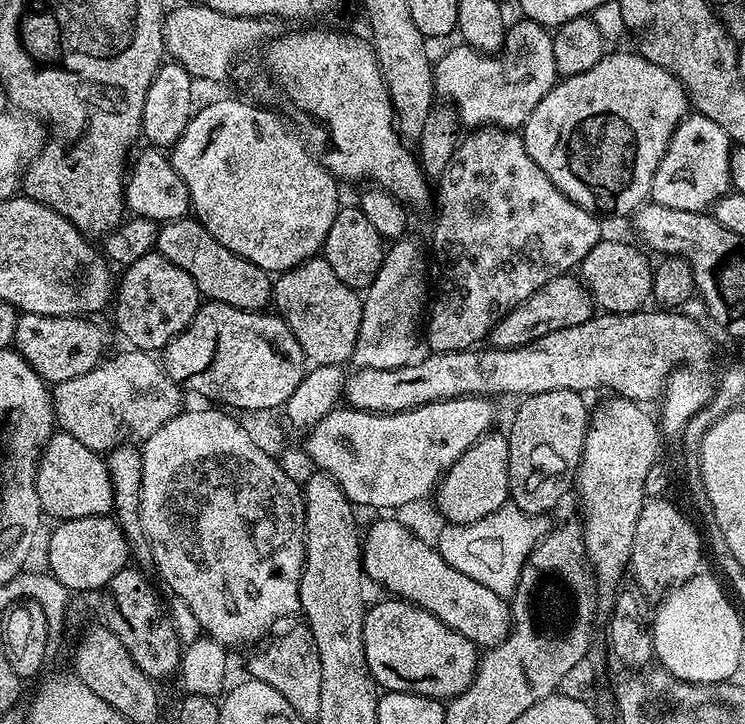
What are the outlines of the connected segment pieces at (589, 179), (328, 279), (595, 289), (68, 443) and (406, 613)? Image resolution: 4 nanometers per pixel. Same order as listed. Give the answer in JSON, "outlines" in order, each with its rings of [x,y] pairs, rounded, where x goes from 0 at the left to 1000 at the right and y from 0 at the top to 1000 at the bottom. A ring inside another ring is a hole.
{"outlines":[[[[848,69],[844,72],[817,70],[801,88],[792,91],[792,97],[787,97],[781,102],[758,105],[750,113],[753,116],[746,116],[742,122],[740,117],[732,126],[728,141],[722,141],[722,146],[706,162],[701,173],[703,200],[711,213],[711,218],[717,218],[717,224],[736,242],[738,251],[744,251],[748,262],[768,275],[777,287],[784,287],[796,296],[807,296],[805,293],[852,294],[854,289],[871,275],[881,231],[886,227],[886,220],[891,217],[891,209],[897,206],[897,195],[902,192],[902,182],[907,178],[909,171],[925,159],[923,128],[918,126],[905,102],[899,102],[889,91],[872,86],[866,77],[860,77]]],[[[434,356],[409,359],[400,369],[391,370],[387,376],[374,377],[365,394],[364,413],[368,420],[370,414],[372,427],[369,425],[369,430],[384,443],[387,454],[397,463],[404,483],[420,504],[460,504],[463,500],[471,499],[482,450],[486,445],[486,409],[479,399],[468,398],[466,392],[456,388],[454,378],[448,378],[448,373],[443,373],[439,359]]],[[[807,329],[776,366],[777,385],[789,399],[799,424],[812,432],[856,431],[868,421],[864,419],[871,419],[878,370],[874,363],[870,366],[868,356],[863,354],[866,349],[850,337]]],[[[71,595],[67,612],[58,620],[48,644],[48,674],[55,703],[63,711],[66,707],[75,721],[137,713],[152,706],[149,655],[145,652],[141,631],[110,616],[110,610],[105,610],[93,597]]],[[[514,826],[505,836],[495,838],[489,848],[489,912],[494,917],[494,932],[499,935],[501,941],[511,952],[523,956],[549,956],[550,959],[561,959],[562,961],[577,961],[581,964],[605,964],[612,961],[617,956],[624,956],[628,952],[628,943],[634,939],[634,935],[639,931],[639,921],[642,919],[642,895],[635,890],[632,884],[628,884],[620,876],[615,876],[609,870],[604,870],[595,859],[588,854],[574,849],[573,845],[558,838],[556,834],[550,834],[542,829],[534,829],[530,826]]]]}

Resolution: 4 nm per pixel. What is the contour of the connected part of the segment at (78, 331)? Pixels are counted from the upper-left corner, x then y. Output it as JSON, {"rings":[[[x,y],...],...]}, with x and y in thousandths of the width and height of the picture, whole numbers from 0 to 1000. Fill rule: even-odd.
{"rings":[[[31,432],[21,452],[20,485],[31,492],[54,523],[74,533],[115,517],[141,496],[140,459],[129,448],[99,436],[52,436]]]}

